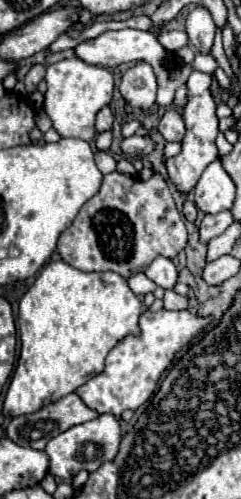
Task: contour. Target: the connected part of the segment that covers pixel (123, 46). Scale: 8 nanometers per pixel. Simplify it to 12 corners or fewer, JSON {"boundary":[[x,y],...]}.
{"boundary":[[104,32],[78,44],[88,64],[146,62],[158,80],[156,104],[168,108],[192,70],[213,74],[212,55],[176,64],[154,32]]}

